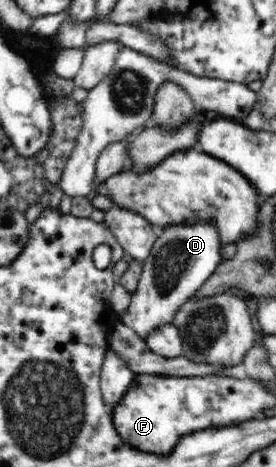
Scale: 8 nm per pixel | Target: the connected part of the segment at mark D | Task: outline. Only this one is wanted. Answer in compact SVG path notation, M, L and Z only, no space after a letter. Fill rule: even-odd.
M210 219L190 225L168 225L159 229L150 254L143 262L143 269L136 290L131 294L130 304L122 314L116 314L116 321L136 331L145 340L147 334L164 323L172 323L174 315L184 309L184 305L194 300L195 292L202 284L206 283L209 276L221 263L222 245L220 245L220 233Z

